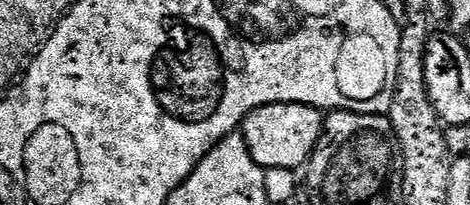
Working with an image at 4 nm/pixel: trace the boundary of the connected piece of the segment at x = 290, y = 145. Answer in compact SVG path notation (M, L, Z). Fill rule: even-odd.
M265 105L249 113L240 126L240 132L246 139L246 146L252 159L256 159L261 169L288 168L298 171L305 161L307 164L313 158L314 150L318 148L318 140L322 137L323 120L323 110L313 109L311 105Z

